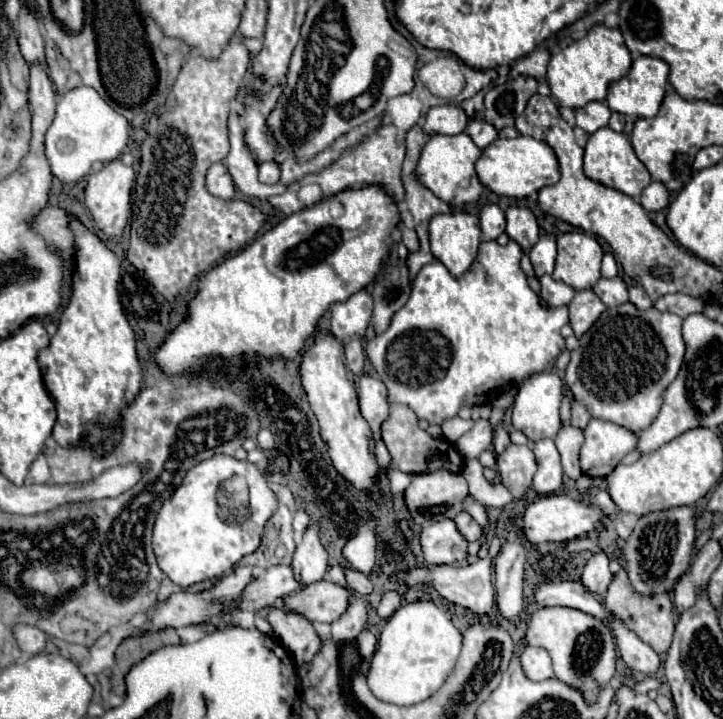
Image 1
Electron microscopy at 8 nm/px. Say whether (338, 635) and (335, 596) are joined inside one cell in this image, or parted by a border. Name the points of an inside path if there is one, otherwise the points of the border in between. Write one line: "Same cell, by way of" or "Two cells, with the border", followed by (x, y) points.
Two cells, with the border (331, 624), (344, 615), (346, 609), (350, 606), (352, 597)

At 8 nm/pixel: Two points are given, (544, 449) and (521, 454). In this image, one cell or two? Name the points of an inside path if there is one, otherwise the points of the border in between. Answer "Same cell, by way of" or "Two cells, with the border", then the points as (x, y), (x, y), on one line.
Two cells, with the border (531, 491), (531, 484), (535, 472), (537, 471), (537, 461), (533, 452), (532, 445)

